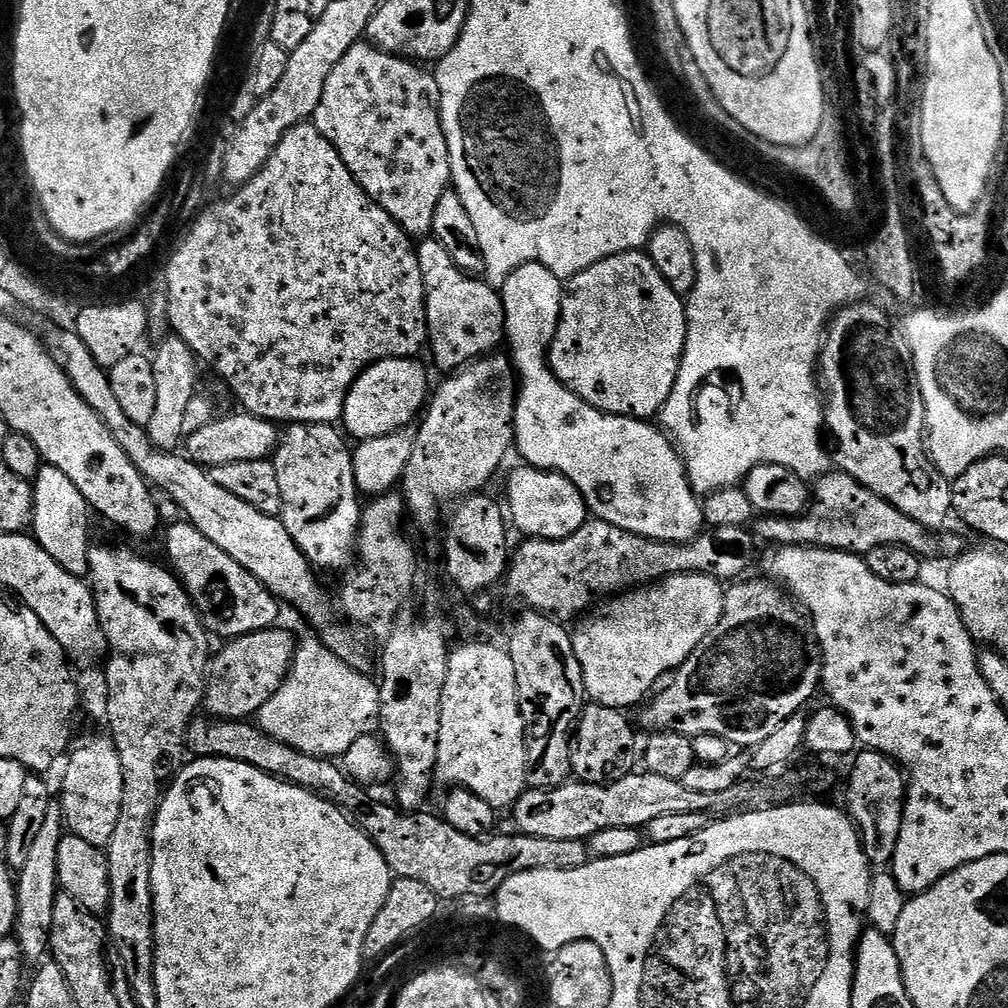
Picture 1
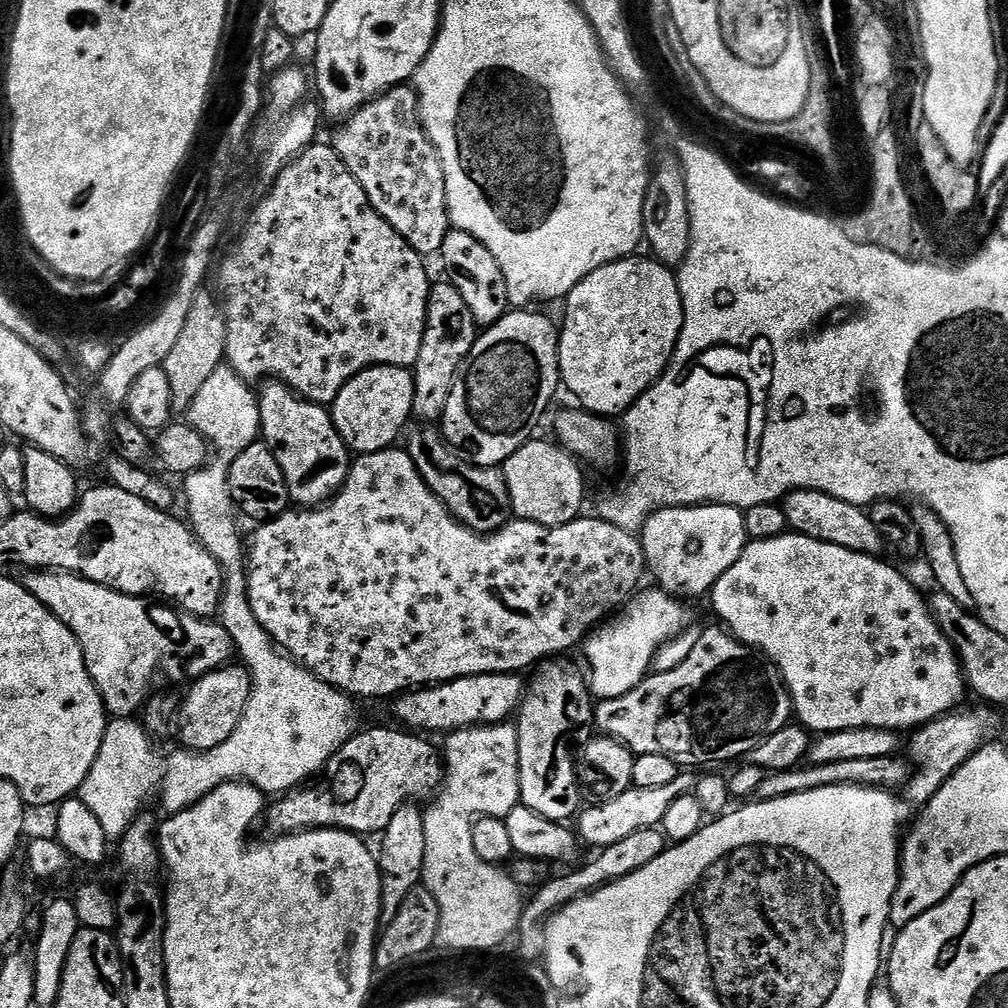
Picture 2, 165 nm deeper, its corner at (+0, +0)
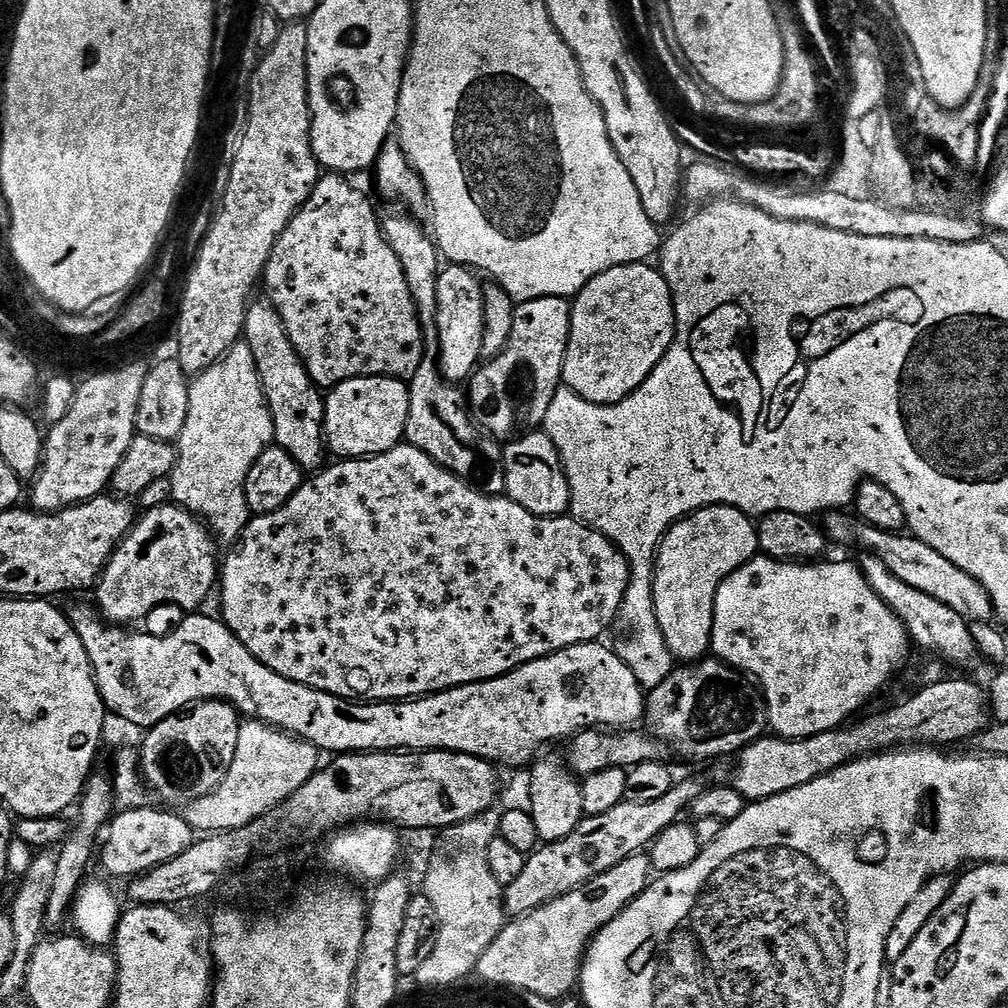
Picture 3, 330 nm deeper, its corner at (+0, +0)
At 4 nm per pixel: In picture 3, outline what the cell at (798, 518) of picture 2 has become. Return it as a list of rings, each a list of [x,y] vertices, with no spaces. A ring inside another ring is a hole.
[[[832,510],[823,517],[822,527],[827,539],[836,544],[853,544],[864,554],[871,554],[882,558],[890,571],[906,586],[914,586],[914,590],[922,590],[922,594],[930,594],[930,598],[938,598],[938,602],[946,602],[958,614],[962,614],[964,619],[971,621],[991,621],[994,616],[992,607],[992,595],[981,586],[966,570],[958,570],[950,558],[942,558],[938,550],[926,546],[926,542],[917,540],[911,534],[897,534],[878,530],[870,526],[865,520],[860,519],[855,514],[849,514],[844,510]]]

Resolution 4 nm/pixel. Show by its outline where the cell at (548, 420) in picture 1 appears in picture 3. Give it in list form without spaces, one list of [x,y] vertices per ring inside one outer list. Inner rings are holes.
[[[709,504],[677,520],[656,553],[654,610],[673,657],[695,662],[709,655],[714,626],[714,602],[720,583],[760,552],[753,517],[725,504]]]

